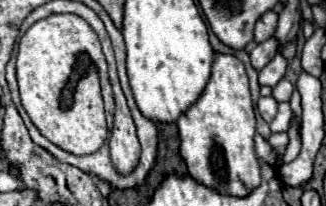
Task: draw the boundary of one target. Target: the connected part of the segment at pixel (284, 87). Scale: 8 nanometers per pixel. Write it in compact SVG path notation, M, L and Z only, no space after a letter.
M281 79L275 87L273 87L273 97L275 101L289 101L291 99L291 93L293 93L293 85L287 81L287 79Z

